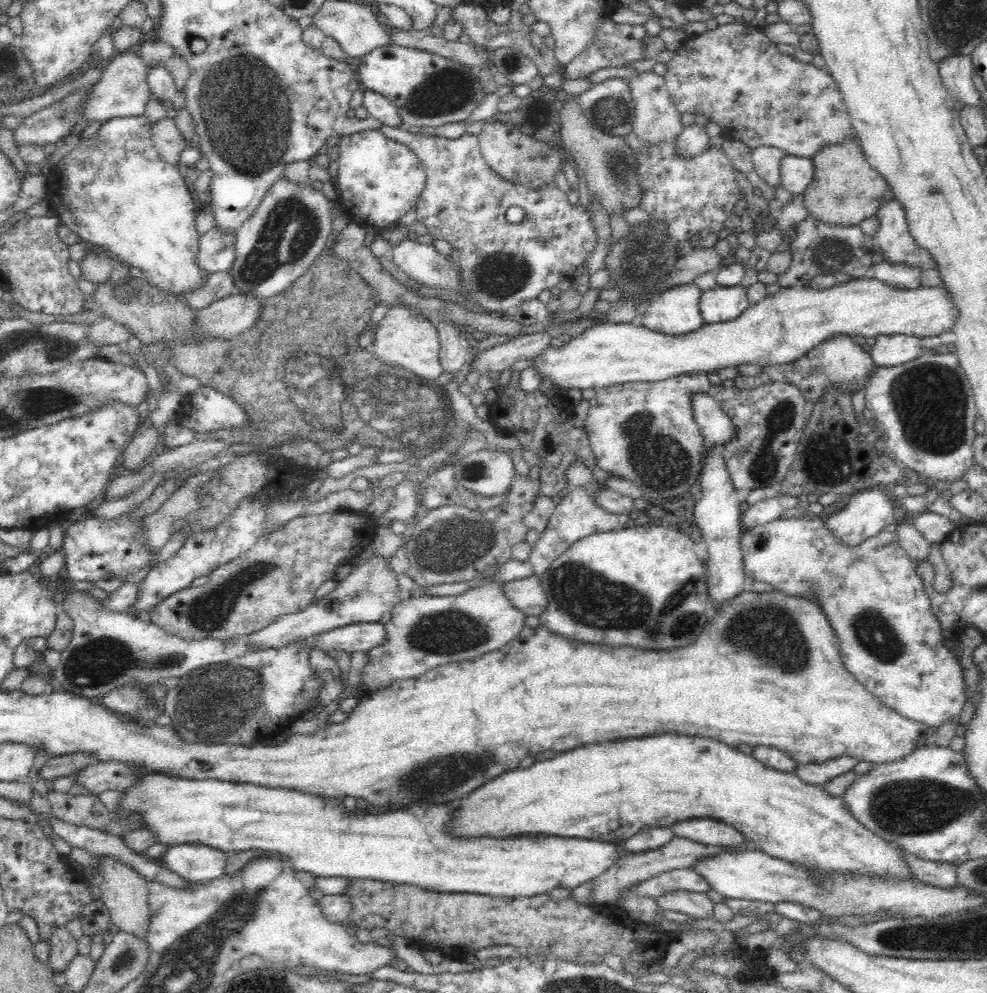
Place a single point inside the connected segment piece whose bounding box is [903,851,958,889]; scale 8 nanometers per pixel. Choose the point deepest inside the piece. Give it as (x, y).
(938, 874)

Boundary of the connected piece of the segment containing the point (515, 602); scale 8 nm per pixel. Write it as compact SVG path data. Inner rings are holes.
M534 574L525 579L502 583L502 593L510 601L510 605L527 616L538 616L546 610L548 604L538 578L539 575Z

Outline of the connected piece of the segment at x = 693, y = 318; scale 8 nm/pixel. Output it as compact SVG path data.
M694 282L672 287L647 305L642 326L665 335L697 331L705 324L699 307L702 294Z

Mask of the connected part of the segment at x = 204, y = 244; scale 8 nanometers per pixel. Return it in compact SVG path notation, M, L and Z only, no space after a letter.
M211 229L199 241L199 252L196 258L198 269L208 273L226 272L235 260L235 234L221 234Z

